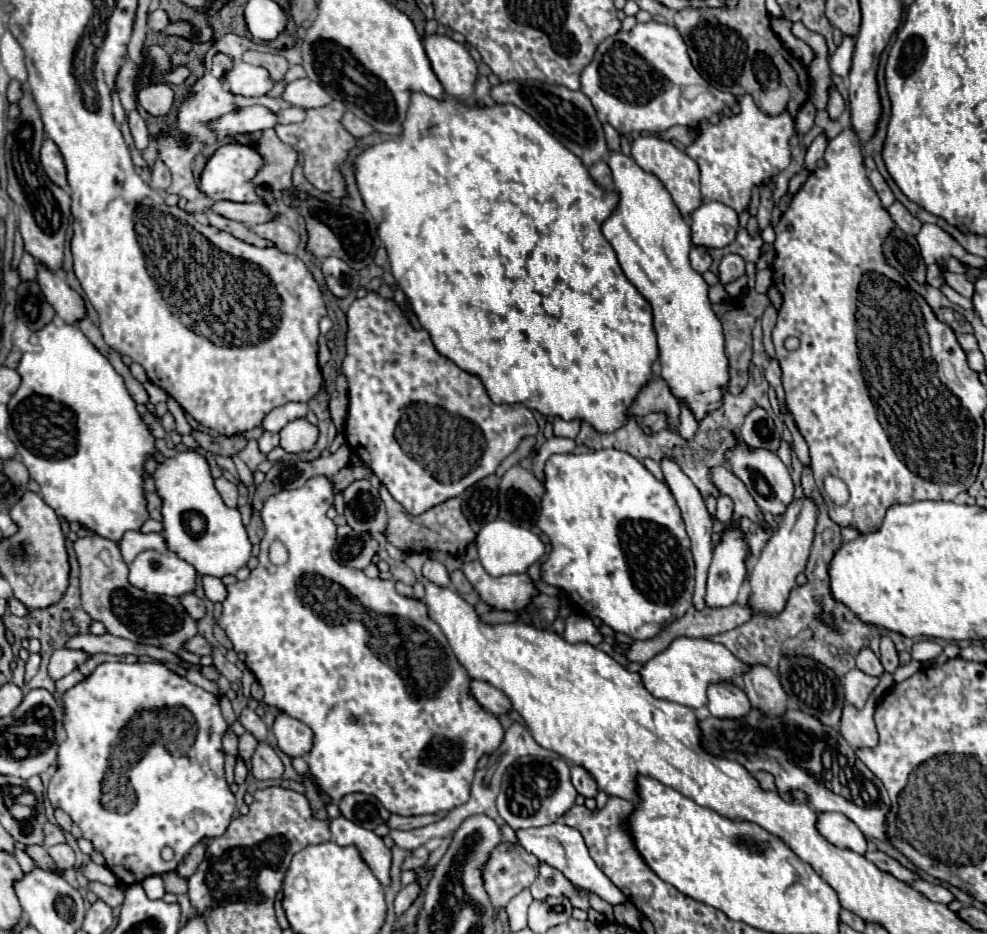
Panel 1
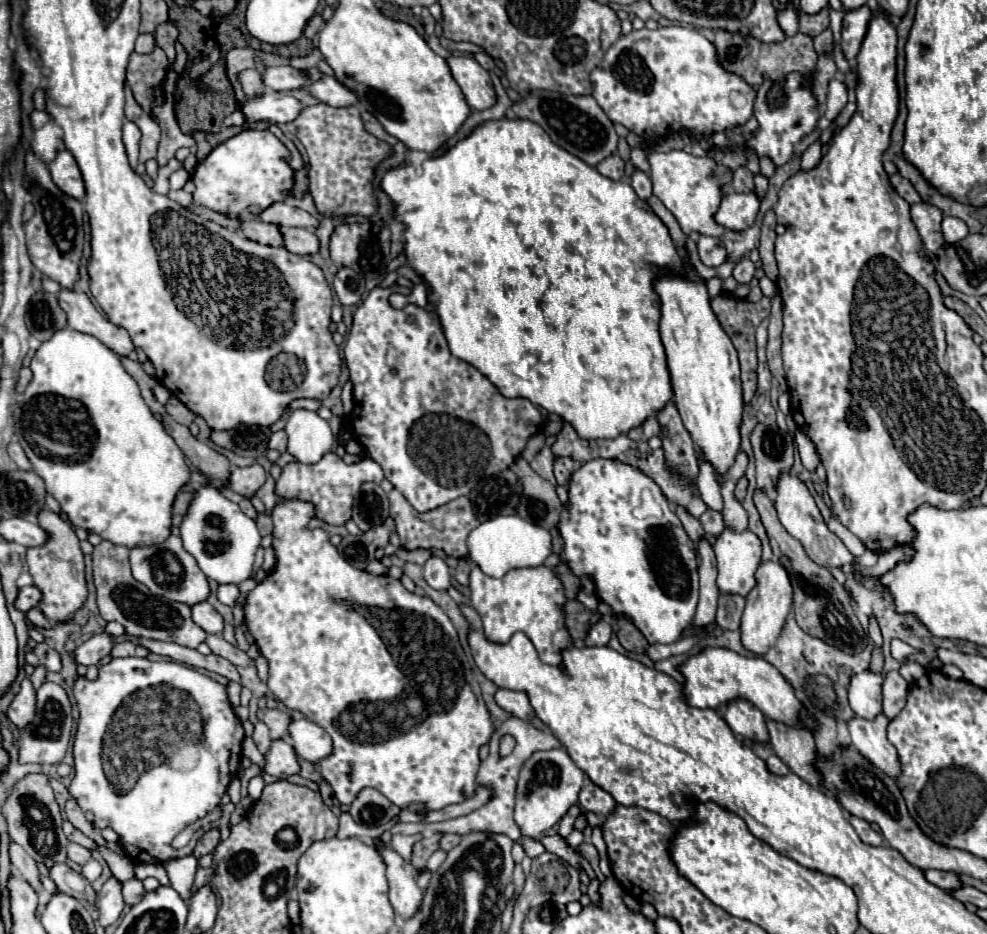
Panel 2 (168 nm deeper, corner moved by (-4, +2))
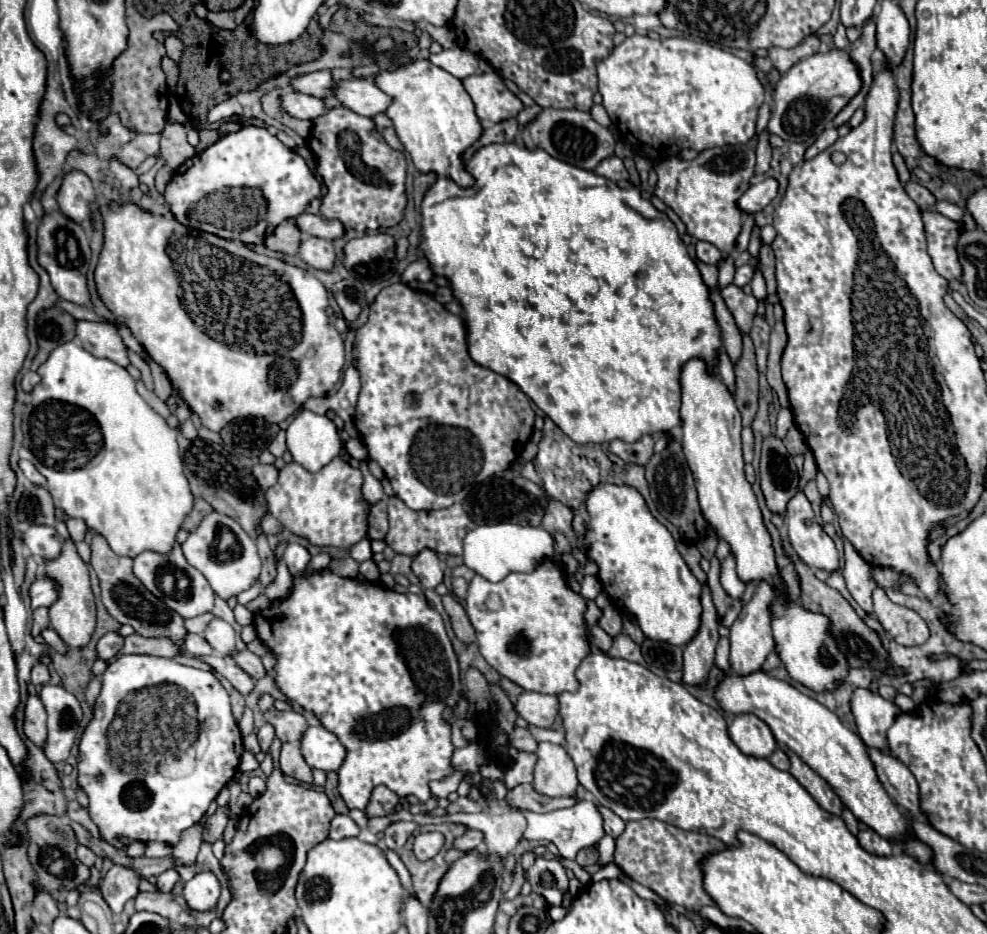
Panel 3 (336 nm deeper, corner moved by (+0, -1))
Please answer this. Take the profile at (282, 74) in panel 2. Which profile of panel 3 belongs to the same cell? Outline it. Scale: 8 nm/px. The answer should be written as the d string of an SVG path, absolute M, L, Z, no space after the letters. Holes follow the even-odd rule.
M315 71L315 73L293 79L295 91L315 95L315 97L331 97L333 85L335 85L335 79L333 79L331 71Z

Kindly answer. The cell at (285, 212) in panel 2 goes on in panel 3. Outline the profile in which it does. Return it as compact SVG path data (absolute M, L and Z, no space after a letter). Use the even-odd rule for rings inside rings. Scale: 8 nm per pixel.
M303 213L295 219L295 223L299 223L299 227L303 227L303 233L309 233L313 237L321 237L327 241L333 241L333 239L339 239L345 235L343 223L339 223L337 219L325 219L321 215Z

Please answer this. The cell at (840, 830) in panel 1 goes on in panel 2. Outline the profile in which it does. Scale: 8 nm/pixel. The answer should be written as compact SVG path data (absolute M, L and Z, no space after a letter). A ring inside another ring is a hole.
M847 814L847 822L855 828L857 836L861 838L861 842L865 842L865 844L869 844L869 846L881 846L881 844L883 844L883 836L881 836L871 824L867 824L865 820Z

